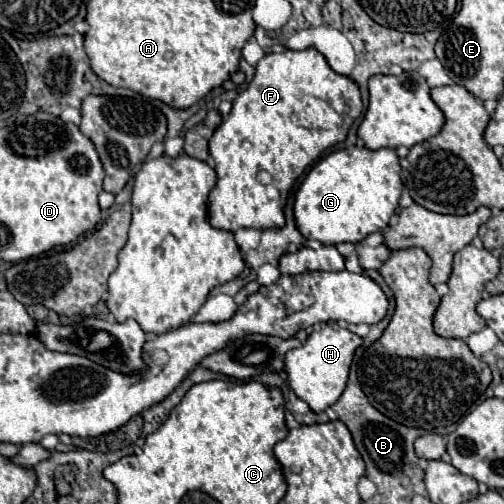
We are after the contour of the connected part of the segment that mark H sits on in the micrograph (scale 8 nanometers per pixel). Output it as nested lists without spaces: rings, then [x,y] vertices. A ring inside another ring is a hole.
[[[335,321],[319,325],[299,349],[291,349],[285,355],[285,371],[289,375],[289,387],[315,413],[325,411],[327,407],[337,403],[341,393],[345,391],[347,377],[349,377],[349,367],[351,367],[355,349],[361,343],[363,343],[361,337],[357,337],[349,329],[339,327]]]

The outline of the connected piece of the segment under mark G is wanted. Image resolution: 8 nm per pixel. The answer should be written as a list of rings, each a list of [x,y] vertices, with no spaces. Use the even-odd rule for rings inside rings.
[[[347,147],[329,153],[323,157],[305,177],[301,187],[295,193],[295,221],[305,239],[317,239],[325,245],[337,245],[343,241],[359,243],[369,233],[385,231],[389,227],[391,217],[397,213],[399,197],[403,191],[401,181],[401,165],[395,149],[383,147],[377,151],[371,151],[367,147]]]

